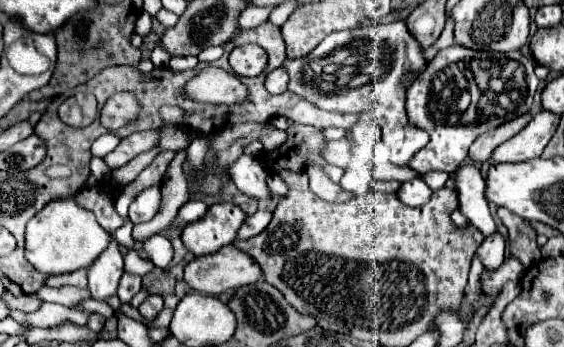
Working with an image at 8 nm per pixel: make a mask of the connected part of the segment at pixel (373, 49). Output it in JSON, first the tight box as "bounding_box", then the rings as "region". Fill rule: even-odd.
{"bounding_box":[283,21,429,167],"region":[[[405,21],[337,31],[325,37],[309,55],[283,61],[283,67],[289,73],[287,89],[323,111],[359,113],[359,105],[373,111],[375,121],[383,127],[383,143],[391,149],[391,163],[405,167],[429,141],[425,131],[409,125],[405,115],[405,91],[401,87],[405,73],[425,65],[421,53],[423,49],[407,31]]]}

